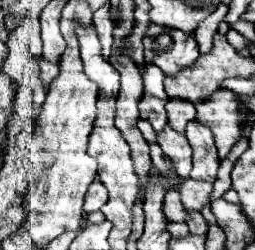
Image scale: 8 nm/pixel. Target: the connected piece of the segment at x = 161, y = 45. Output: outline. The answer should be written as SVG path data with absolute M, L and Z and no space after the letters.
M151 23L147 29L147 37L143 37L145 61L157 65L165 75L173 75L185 67L189 67L197 57L197 41L195 37L187 37L187 33L179 33L177 29L167 29Z

